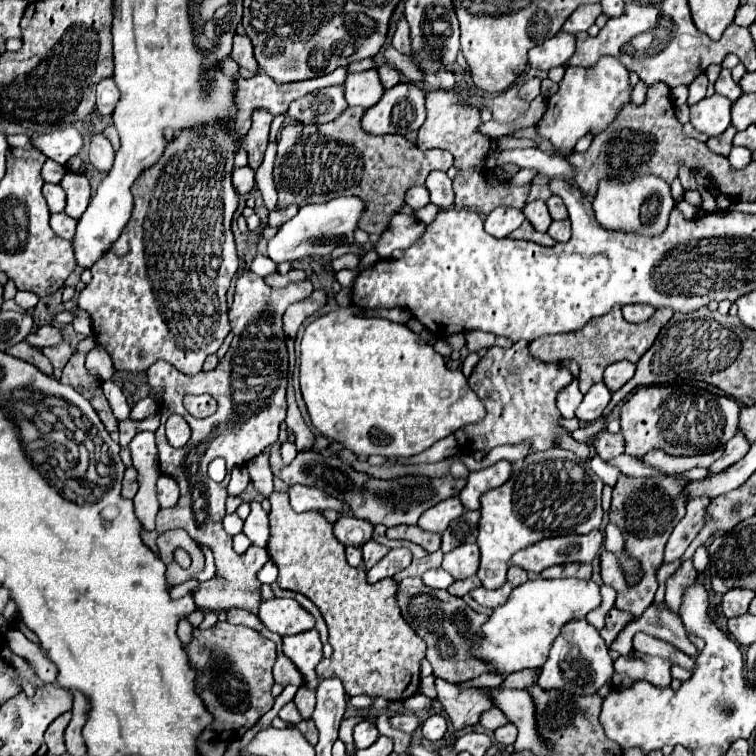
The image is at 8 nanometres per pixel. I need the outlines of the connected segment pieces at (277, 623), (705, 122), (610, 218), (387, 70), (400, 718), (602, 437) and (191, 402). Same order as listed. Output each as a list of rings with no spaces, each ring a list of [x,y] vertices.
[[[270,599],[260,605],[260,621],[278,635],[296,635],[314,627],[314,617],[296,599]]]
[[[718,93],[704,97],[690,107],[690,123],[708,137],[716,137],[730,125],[730,105],[732,101]]]
[[[656,175],[634,177],[630,183],[620,181],[600,181],[598,193],[594,197],[594,213],[598,223],[610,231],[638,233],[638,235],[662,235],[668,225],[668,217],[676,201],[670,195],[670,185]]]
[[[380,65],[378,73],[380,73],[380,83],[382,83],[384,89],[390,89],[396,83],[400,83],[400,73],[394,67],[390,67],[390,65]]]
[[[402,713],[402,715],[392,715],[390,717],[390,725],[394,729],[400,729],[404,733],[414,733],[414,729],[418,727],[418,717],[416,715],[410,715],[410,713]]]
[[[604,431],[596,437],[596,453],[604,459],[604,461],[610,461],[618,455],[624,453],[624,437],[618,433],[618,435],[612,435],[610,431]]]
[[[187,395],[183,400],[183,405],[188,409],[190,415],[194,417],[208,417],[216,411],[218,405],[214,397],[203,395]]]

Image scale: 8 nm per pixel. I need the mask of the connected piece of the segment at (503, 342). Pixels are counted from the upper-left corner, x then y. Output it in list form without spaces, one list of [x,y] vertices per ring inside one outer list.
[[[474,329],[474,331],[466,331],[466,345],[468,345],[468,351],[480,351],[480,349],[490,347],[490,345],[510,347],[512,341],[506,337],[498,337],[494,333],[482,333],[482,331]]]

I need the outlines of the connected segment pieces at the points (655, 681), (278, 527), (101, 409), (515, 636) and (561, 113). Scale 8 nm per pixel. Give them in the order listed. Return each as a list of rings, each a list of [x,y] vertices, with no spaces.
[[[632,651],[626,657],[618,657],[614,661],[614,687],[630,687],[636,681],[648,681],[656,687],[670,687],[672,663],[660,657],[650,657]]]
[[[272,493],[270,497],[270,541],[268,541],[268,555],[278,565],[278,585],[282,589],[290,589],[296,593],[304,593],[308,599],[312,599],[318,609],[322,611],[322,617],[328,625],[330,633],[330,645],[334,649],[330,659],[322,659],[316,667],[316,673],[320,679],[324,677],[338,677],[346,689],[346,693],[352,695],[368,695],[368,697],[384,697],[388,701],[408,699],[412,697],[420,687],[420,661],[426,655],[426,643],[414,633],[414,629],[404,621],[396,591],[398,583],[390,579],[382,579],[376,585],[370,585],[366,581],[366,571],[360,567],[350,567],[344,557],[344,545],[334,537],[334,523],[330,523],[320,511],[306,511],[296,513],[290,507],[290,497],[286,493]]]
[[[88,335],[88,337],[84,337],[82,341],[78,341],[76,351],[74,351],[74,355],[70,357],[70,361],[66,363],[60,381],[66,383],[66,385],[72,385],[80,395],[84,395],[84,397],[92,403],[92,407],[96,409],[96,413],[98,413],[98,417],[102,419],[102,423],[106,425],[106,429],[108,429],[110,433],[114,433],[114,431],[118,431],[118,421],[116,421],[116,417],[112,415],[112,407],[110,407],[108,399],[104,397],[102,383],[100,383],[96,377],[92,377],[92,375],[86,371],[86,367],[84,367],[86,355],[88,355],[88,351],[94,349],[94,347],[96,347],[94,335]]]
[[[528,579],[518,585],[506,605],[496,607],[490,619],[482,625],[484,639],[474,655],[488,661],[494,667],[494,673],[514,673],[520,669],[542,667],[550,645],[558,637],[566,621],[584,619],[590,611],[600,605],[600,587],[594,581],[582,579]]]
[[[602,57],[592,67],[566,67],[564,79],[554,95],[546,101],[546,111],[536,123],[536,131],[542,139],[548,139],[556,149],[574,149],[576,141],[584,135],[602,133],[614,117],[630,103],[632,87],[628,71],[616,57]]]

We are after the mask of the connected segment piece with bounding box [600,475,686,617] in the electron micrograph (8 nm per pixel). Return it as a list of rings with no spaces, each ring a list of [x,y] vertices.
[[[666,475],[648,477],[648,479],[636,479],[636,477],[620,477],[618,479],[618,483],[614,487],[608,519],[610,519],[610,523],[620,525],[624,539],[626,539],[626,545],[624,545],[626,553],[636,555],[634,559],[638,559],[642,563],[642,577],[636,585],[628,585],[618,557],[614,557],[614,553],[608,553],[608,551],[600,553],[602,581],[618,591],[618,599],[614,605],[616,609],[628,611],[638,617],[652,605],[654,593],[658,589],[656,571],[658,571],[658,565],[662,565],[664,545],[666,545],[670,533],[674,531],[674,527],[678,525],[678,521],[686,513],[686,501],[682,499],[684,485],[686,485],[686,481],[672,479]]]

